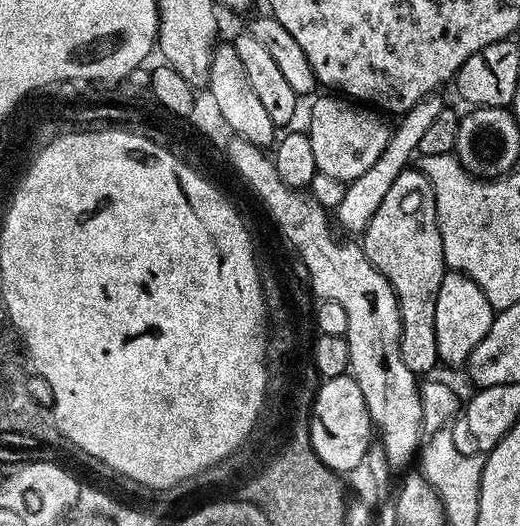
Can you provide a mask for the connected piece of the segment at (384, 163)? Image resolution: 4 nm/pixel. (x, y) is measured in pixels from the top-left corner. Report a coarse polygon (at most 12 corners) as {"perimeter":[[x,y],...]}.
{"perimeter":[[427,95],[397,120],[368,173],[346,183],[339,228],[366,230],[420,136],[443,111]]}

